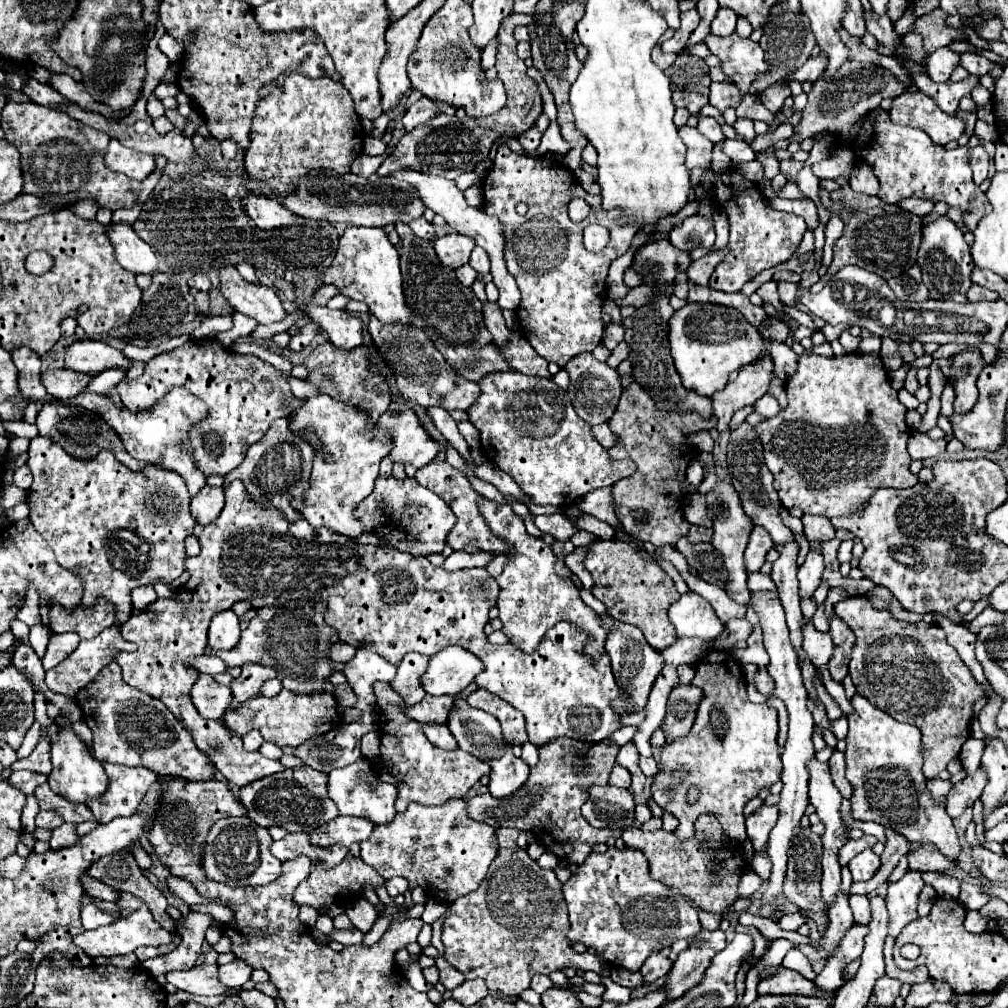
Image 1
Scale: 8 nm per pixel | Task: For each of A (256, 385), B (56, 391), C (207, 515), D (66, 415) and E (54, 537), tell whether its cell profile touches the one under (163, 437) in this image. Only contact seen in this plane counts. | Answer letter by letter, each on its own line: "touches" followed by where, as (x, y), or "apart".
A: touches (190, 424)
B: touches (73, 397)
C: touches (198, 492)
D: touches (111, 428)
E: touches (174, 473)

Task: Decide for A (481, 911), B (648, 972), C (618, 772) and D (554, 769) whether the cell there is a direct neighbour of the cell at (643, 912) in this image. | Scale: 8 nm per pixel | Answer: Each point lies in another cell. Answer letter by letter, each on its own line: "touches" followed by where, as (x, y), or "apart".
A: touches (567, 914)
B: touches (647, 958)
C: apart
D: touches (585, 858)

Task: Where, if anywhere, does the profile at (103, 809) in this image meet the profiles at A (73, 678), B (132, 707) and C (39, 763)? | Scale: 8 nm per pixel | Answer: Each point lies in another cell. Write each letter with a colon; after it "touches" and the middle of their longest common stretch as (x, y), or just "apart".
A: apart
B: touches (134, 766)
C: apart

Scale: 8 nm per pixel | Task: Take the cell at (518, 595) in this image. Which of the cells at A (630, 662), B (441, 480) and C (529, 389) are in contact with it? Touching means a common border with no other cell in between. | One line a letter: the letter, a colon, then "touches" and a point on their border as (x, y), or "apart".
A: touches (607, 635)
B: touches (491, 528)
C: apart

